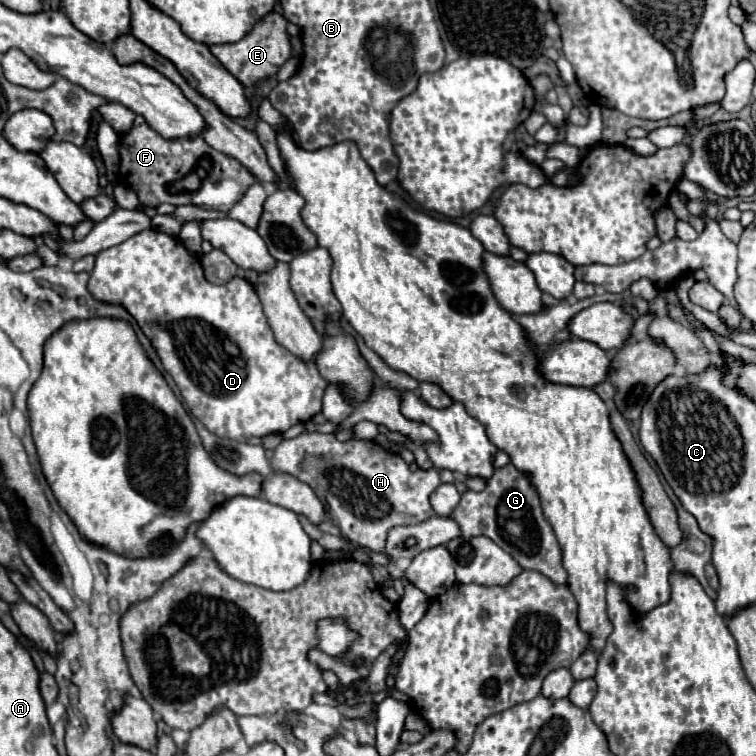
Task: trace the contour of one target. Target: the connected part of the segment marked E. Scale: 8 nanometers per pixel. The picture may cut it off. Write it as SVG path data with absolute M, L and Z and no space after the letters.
M271 11L261 21L257 21L253 25L251 33L247 33L241 41L223 43L223 45L209 45L209 49L221 61L221 65L231 75L235 75L243 85L255 85L261 79L275 75L277 69L291 57L291 45L289 45L285 25L287 25L287 19L281 13Z

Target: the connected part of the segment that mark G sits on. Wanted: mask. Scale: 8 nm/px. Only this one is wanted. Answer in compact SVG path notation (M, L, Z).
M513 463L497 469L483 491L477 493L467 489L449 517L459 525L463 537L491 537L503 551L515 557L523 569L535 569L559 585L567 583L567 571L563 569L561 561L561 547L551 525L543 517L539 493Z

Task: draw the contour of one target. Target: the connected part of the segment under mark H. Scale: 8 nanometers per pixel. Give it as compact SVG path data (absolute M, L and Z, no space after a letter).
M305 431L295 439L287 439L287 441L279 443L279 447L273 453L271 467L273 467L273 471L291 473L299 481L311 485L311 489L317 493L317 497L325 505L327 519L331 519L335 525L339 525L339 531L349 541L353 541L355 545L367 547L375 553L383 551L385 537L391 527L415 525L415 523L425 521L427 517L435 515L435 511L431 509L431 503L429 503L429 495L441 483L437 469L411 471L409 465L397 453L387 451L385 447L381 447L375 441L351 439L351 441L341 443L341 441L337 441L337 437L333 433L325 435L325 433L307 433Z

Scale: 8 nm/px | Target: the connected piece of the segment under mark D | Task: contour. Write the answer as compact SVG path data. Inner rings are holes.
M145 229L115 247L99 251L95 255L89 289L95 299L119 303L137 319L139 327L157 349L163 367L177 383L189 411L217 437L247 441L249 437L283 433L321 413L327 381L319 377L313 361L303 361L273 339L273 331L253 285L241 277L233 277L227 285L211 285L203 277L199 259L187 253L181 239L155 229Z

